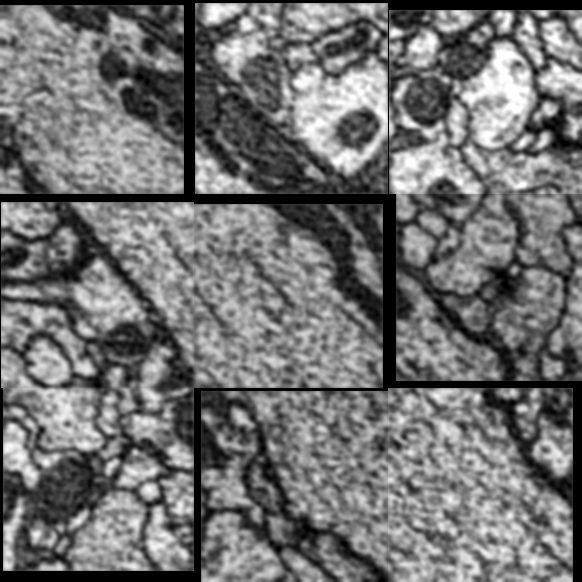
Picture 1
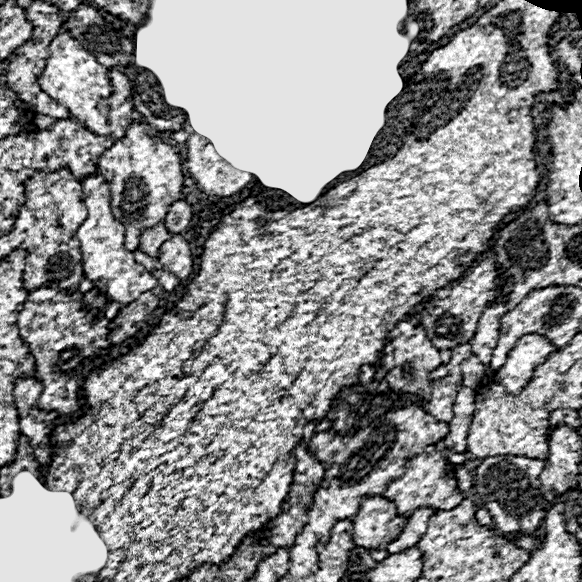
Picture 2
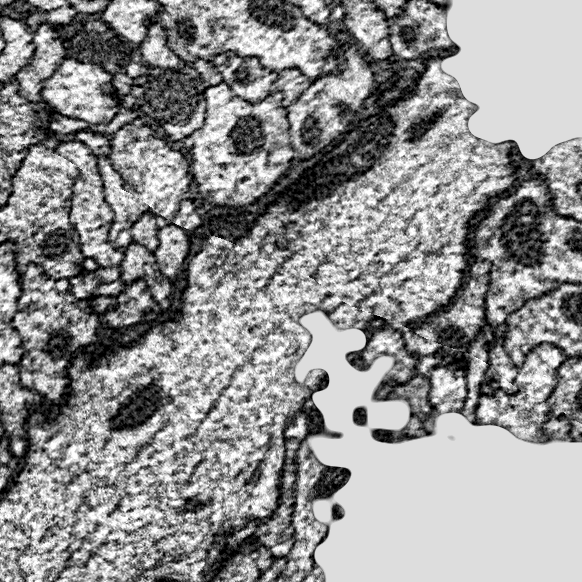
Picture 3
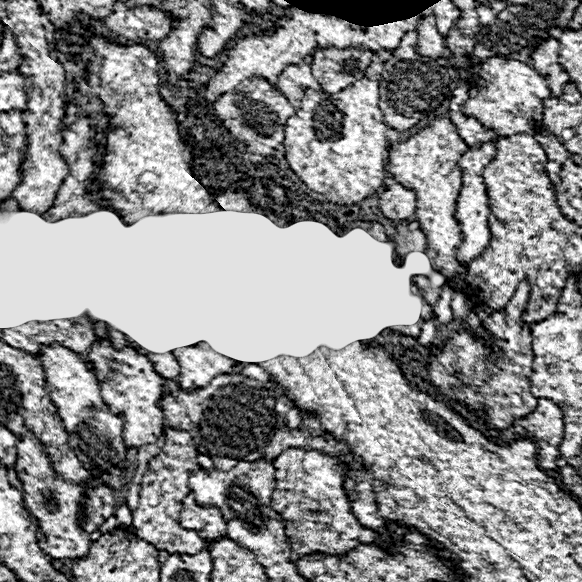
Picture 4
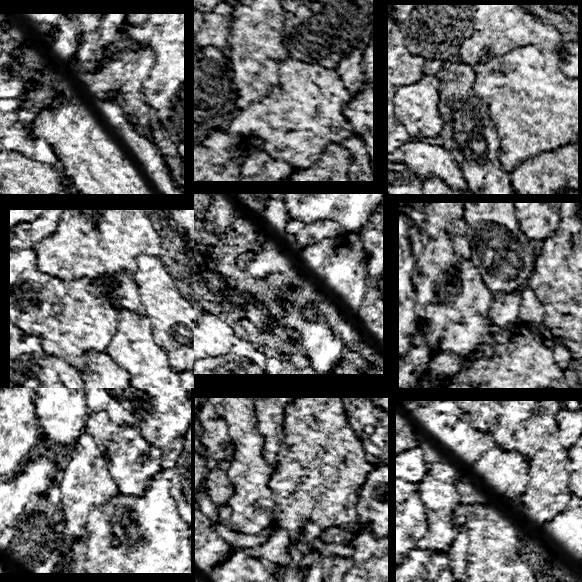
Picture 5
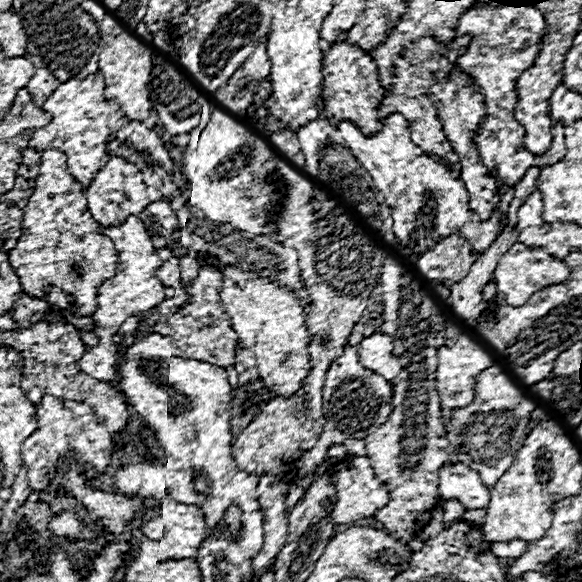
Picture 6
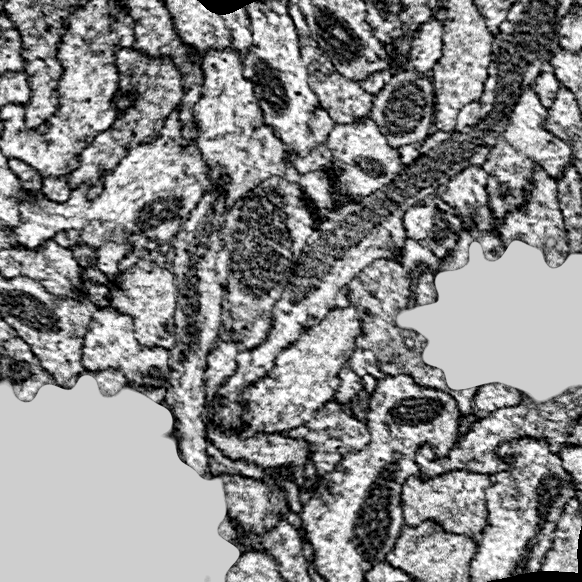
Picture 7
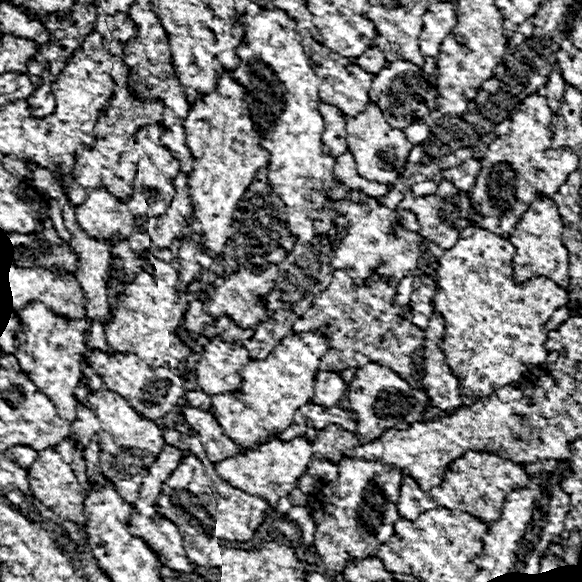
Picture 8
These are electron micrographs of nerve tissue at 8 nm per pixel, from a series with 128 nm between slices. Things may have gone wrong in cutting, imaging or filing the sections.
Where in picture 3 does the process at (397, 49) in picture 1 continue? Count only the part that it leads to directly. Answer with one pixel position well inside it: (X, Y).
(210, 77)

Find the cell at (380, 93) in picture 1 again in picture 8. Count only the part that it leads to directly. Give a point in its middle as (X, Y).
(380, 152)

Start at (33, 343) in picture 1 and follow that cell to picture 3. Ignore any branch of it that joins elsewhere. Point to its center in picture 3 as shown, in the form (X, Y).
(536, 377)

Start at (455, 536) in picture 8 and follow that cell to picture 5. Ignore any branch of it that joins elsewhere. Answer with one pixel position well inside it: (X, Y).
(7, 174)

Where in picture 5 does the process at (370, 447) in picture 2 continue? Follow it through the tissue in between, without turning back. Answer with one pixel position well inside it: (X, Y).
(465, 127)

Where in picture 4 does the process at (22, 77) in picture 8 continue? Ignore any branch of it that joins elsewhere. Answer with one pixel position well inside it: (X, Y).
(7, 91)

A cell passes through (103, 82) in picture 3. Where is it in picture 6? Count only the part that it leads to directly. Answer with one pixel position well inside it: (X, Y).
(82, 122)

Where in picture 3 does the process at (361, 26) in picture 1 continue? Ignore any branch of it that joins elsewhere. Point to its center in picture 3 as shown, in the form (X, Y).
(245, 77)

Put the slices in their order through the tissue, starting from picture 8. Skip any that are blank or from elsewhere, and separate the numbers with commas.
8, 7, 6, 5, 4, 3, 2, 1

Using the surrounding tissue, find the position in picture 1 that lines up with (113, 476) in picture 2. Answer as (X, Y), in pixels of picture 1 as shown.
(459, 476)

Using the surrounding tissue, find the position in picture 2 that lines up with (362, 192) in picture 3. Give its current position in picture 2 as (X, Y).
(367, 186)

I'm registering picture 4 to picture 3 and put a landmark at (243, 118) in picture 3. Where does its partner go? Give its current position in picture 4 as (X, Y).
(339, 102)

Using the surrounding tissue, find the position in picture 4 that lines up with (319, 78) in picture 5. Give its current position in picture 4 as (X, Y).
(521, 79)

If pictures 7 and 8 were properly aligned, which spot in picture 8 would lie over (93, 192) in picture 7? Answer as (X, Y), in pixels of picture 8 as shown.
(97, 193)

